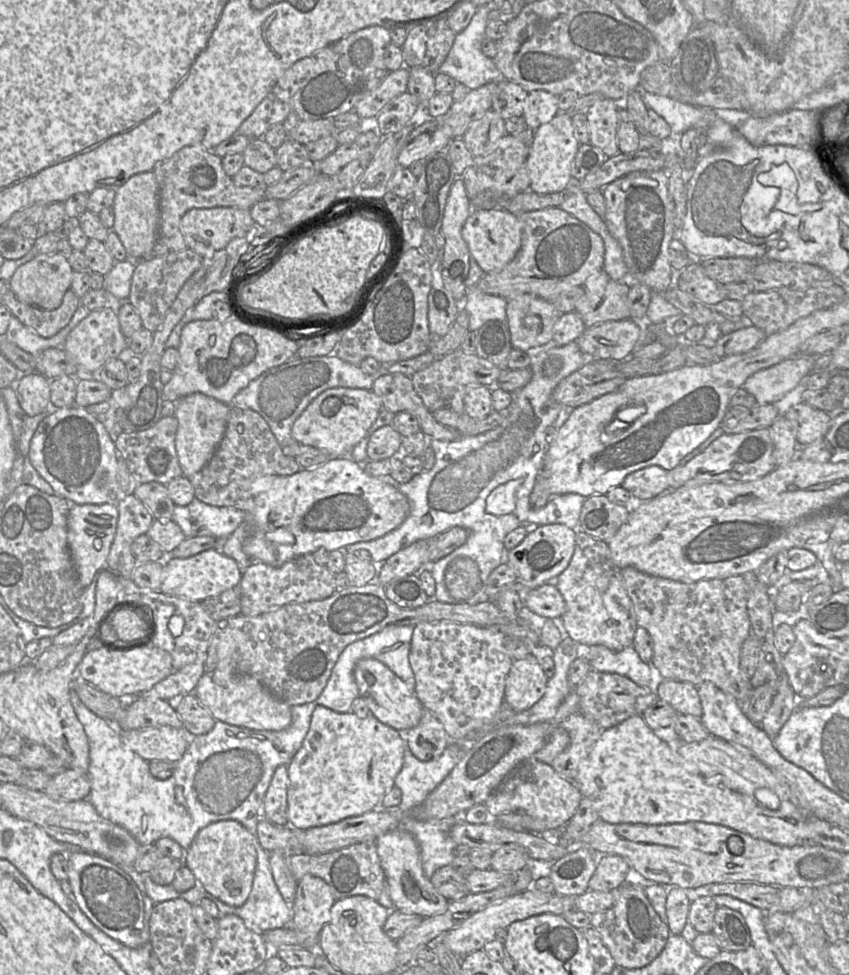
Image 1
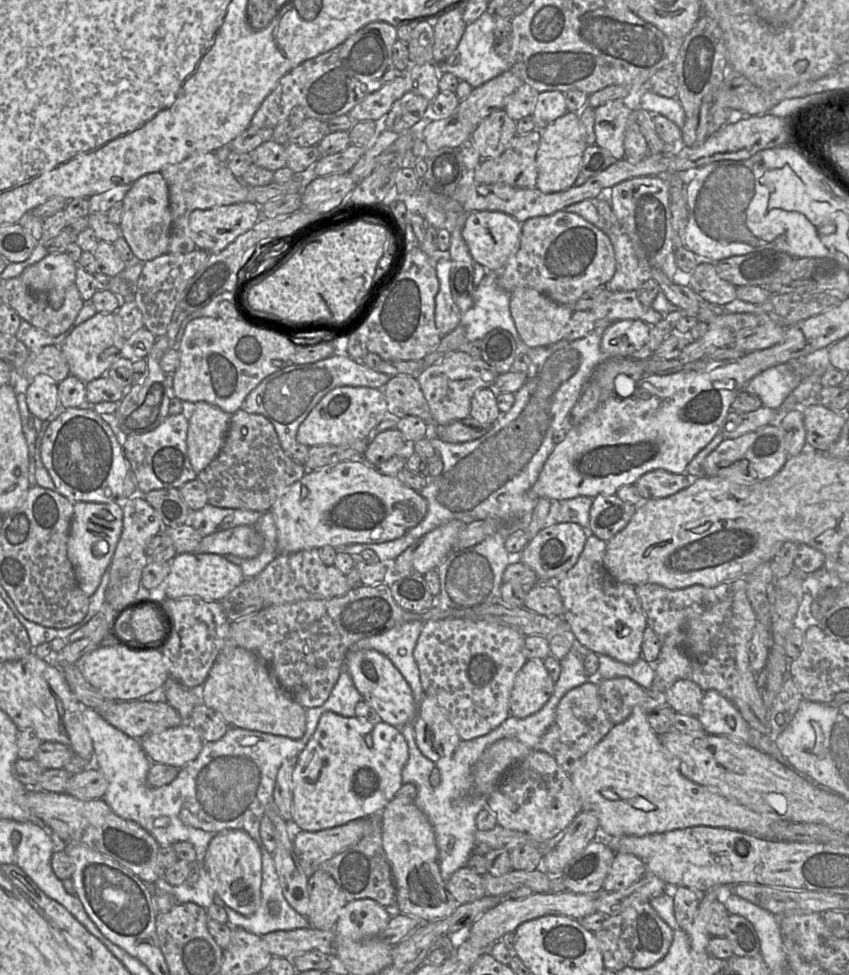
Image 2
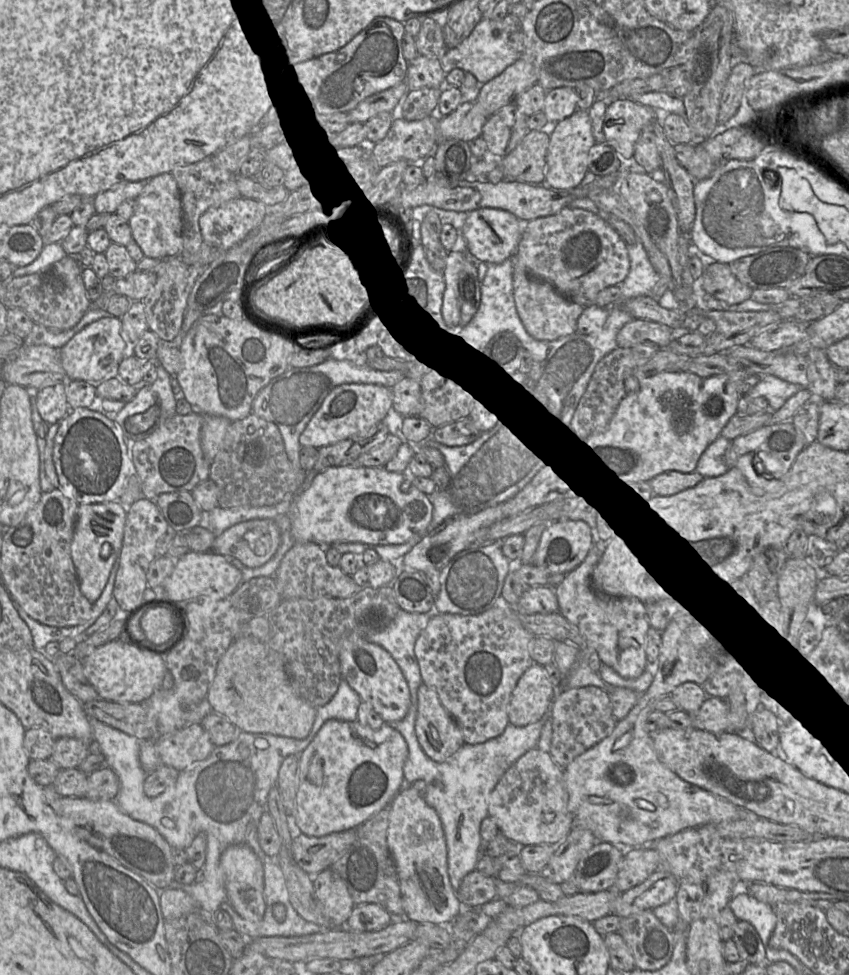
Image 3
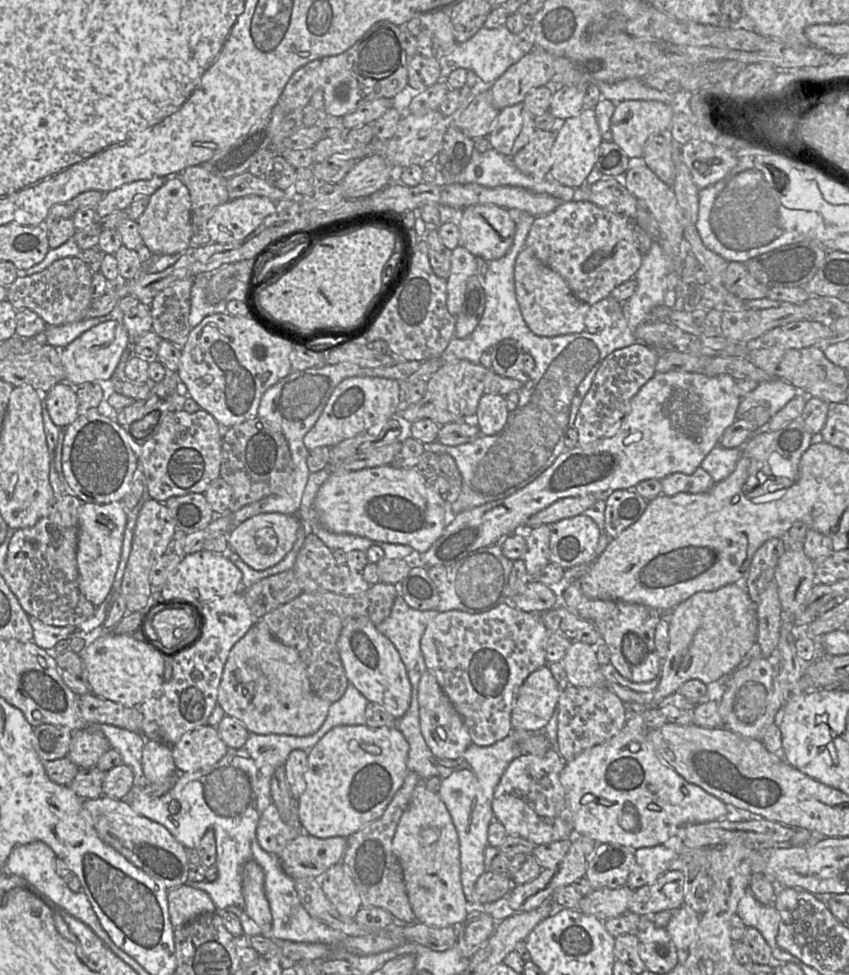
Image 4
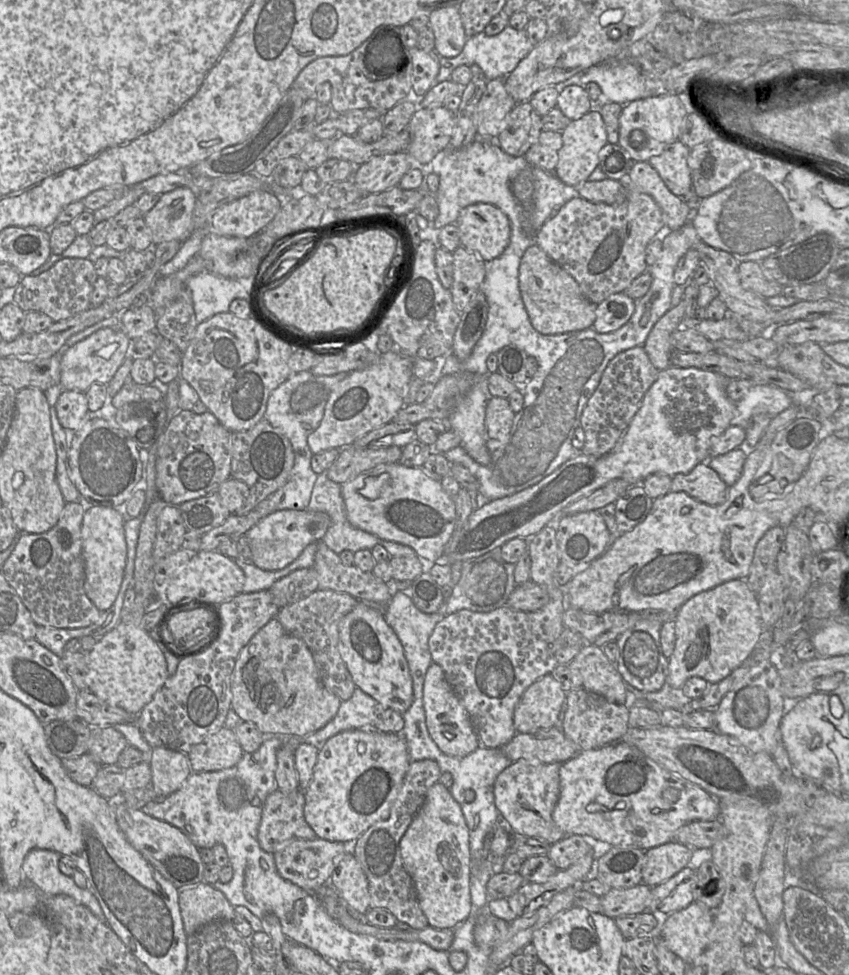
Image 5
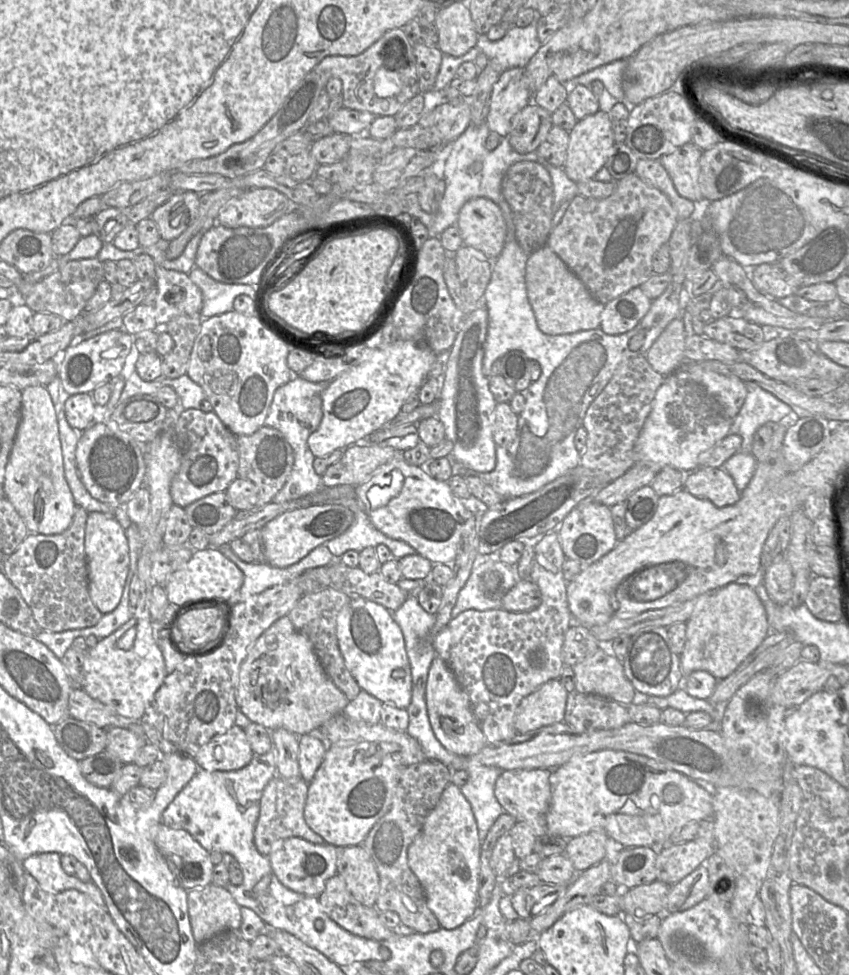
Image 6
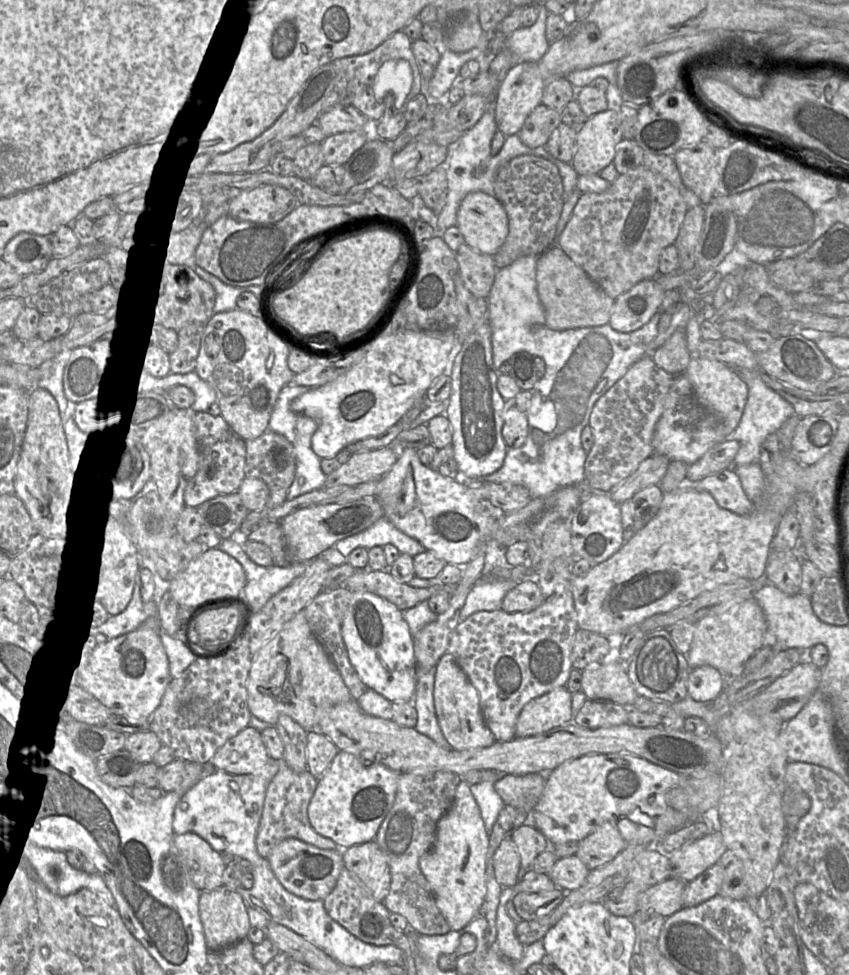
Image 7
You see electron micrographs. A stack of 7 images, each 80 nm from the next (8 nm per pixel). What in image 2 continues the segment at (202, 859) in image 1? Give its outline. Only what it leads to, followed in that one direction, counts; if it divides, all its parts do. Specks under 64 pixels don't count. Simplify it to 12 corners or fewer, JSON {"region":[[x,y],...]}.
{"region":[[243,830],[210,841],[218,898],[250,916],[261,903],[262,855]]}

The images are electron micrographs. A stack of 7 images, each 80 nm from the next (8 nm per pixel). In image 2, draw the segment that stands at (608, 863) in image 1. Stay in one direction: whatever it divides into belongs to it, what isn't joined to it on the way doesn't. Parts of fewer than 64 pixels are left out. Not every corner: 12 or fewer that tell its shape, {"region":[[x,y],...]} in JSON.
{"region":[[616,853],[602,892],[639,881],[647,869],[633,854]]}

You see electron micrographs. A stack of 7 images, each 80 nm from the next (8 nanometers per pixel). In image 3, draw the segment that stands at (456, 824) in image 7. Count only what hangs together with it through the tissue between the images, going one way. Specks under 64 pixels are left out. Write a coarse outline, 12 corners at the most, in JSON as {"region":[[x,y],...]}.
{"region":[[407,784],[390,803],[387,844],[405,917],[450,924],[441,820]]}

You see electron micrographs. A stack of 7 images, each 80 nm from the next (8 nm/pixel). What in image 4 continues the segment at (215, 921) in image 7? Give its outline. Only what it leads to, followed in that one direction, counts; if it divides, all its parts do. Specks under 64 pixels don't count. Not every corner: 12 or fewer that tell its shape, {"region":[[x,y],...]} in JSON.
{"region":[[187,885],[169,889],[173,928],[217,910],[206,892]]}

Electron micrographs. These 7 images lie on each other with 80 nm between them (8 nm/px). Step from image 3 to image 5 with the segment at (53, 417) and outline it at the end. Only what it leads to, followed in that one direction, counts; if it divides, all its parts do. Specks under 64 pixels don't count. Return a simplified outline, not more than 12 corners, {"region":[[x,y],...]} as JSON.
{"region":[[64,390],[55,404],[60,424],[77,430],[89,412],[85,393]]}

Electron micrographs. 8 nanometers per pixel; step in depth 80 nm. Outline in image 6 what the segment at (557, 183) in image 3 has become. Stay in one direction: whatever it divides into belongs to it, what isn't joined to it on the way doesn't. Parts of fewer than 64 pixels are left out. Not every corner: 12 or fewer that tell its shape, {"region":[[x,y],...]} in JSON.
{"region":[[607,112],[578,120],[564,166],[575,183],[593,179],[615,145]]}

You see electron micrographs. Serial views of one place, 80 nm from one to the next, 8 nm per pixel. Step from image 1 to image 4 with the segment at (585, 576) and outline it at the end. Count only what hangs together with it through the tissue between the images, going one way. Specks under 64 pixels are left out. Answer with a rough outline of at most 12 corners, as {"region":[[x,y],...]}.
{"region":[[578,578],[560,604],[591,622],[627,680],[659,678],[654,634],[663,613],[591,599]]}

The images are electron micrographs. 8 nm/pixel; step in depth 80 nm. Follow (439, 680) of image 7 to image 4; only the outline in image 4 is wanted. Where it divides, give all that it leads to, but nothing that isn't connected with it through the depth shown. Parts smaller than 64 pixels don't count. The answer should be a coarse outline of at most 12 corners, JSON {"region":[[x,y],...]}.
{"region":[[435,676],[418,687],[420,728],[431,752],[456,759],[469,731]]}

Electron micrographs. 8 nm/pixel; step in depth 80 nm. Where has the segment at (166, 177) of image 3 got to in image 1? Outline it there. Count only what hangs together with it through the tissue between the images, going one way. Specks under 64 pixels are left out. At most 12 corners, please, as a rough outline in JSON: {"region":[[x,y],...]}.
{"region":[[154,172],[116,189],[111,208],[128,260],[150,257],[160,221]]}

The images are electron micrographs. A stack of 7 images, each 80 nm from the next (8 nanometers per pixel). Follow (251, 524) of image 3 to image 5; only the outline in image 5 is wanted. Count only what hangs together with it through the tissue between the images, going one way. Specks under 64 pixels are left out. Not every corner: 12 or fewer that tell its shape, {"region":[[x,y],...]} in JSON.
{"region":[[272,512],[245,533],[250,562],[283,569],[330,524],[323,512]]}

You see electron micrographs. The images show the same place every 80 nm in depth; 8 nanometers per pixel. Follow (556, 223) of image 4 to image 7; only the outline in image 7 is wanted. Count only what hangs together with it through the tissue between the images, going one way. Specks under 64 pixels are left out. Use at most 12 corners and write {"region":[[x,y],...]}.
{"region":[[641,165],[582,193],[558,247],[612,299],[689,207]]}

